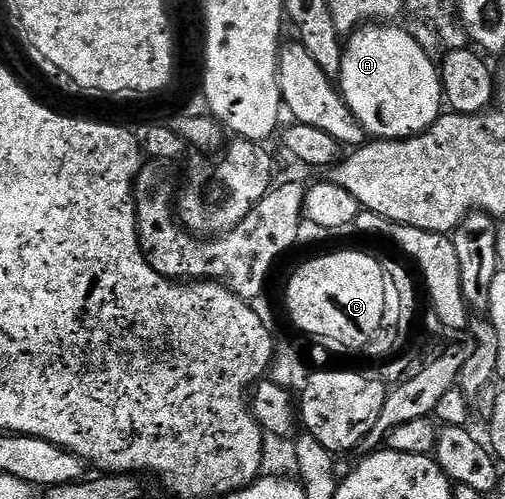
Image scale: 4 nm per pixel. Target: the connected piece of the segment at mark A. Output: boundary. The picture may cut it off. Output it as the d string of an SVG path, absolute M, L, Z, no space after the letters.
M368 23L350 34L343 46L337 88L353 115L363 124L363 130L375 139L409 138L421 134L438 120L445 105L440 66L431 62L430 55L419 46L413 34L397 26L395 23Z

